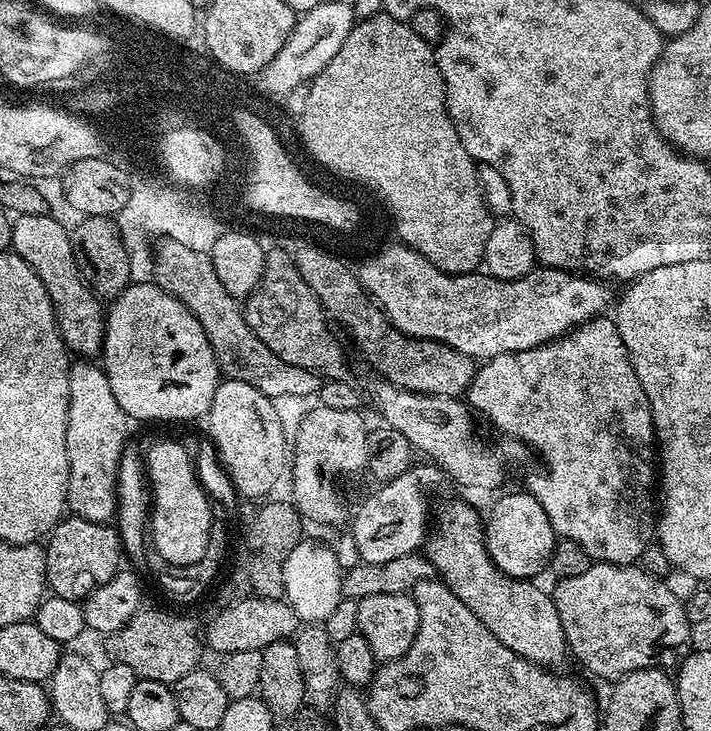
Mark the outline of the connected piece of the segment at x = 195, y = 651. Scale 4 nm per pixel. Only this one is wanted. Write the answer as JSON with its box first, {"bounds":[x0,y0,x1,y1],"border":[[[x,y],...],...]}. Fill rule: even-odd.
{"bounds":[107,607,202,686],"border":[[[141,607],[138,614],[134,614],[134,618],[130,618],[130,622],[126,622],[126,626],[122,626],[122,630],[111,633],[107,637],[108,652],[112,655],[111,659],[118,664],[130,666],[130,670],[136,672],[137,677],[142,680],[153,680],[154,682],[162,682],[175,686],[182,678],[186,678],[186,674],[190,674],[201,663],[200,660],[200,644],[202,648],[202,628],[195,624],[188,616],[179,616],[176,612],[167,612],[164,608],[148,608]]]}

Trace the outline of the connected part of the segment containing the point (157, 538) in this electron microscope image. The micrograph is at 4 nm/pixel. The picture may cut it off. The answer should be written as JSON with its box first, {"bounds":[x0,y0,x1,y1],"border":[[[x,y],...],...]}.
{"bounds":[146,440,214,566],"border":[[[160,440],[152,449],[147,449],[146,452],[146,463],[147,463],[147,476],[148,482],[151,484],[151,517],[150,517],[150,544],[154,549],[156,547],[155,555],[161,560],[165,560],[167,564],[173,564],[174,566],[190,566],[190,562],[198,562],[198,558],[202,558],[202,554],[206,554],[206,546],[208,545],[208,539],[210,538],[210,530],[212,529],[212,522],[214,519],[213,501],[209,499],[207,493],[200,482],[199,477],[196,473],[196,465],[194,463],[193,453],[187,452],[182,445],[176,440]]]}

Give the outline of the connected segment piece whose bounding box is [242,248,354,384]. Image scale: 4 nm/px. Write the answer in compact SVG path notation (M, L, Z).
M276 248L267 253L262 278L243 301L242 307L250 330L254 330L254 334L262 338L262 342L266 342L266 346L270 346L270 350L282 358L282 362L302 366L302 370L310 370L321 381L353 383L348 356L336 341L335 334L328 329L329 317L314 290L306 286L291 251L288 253Z

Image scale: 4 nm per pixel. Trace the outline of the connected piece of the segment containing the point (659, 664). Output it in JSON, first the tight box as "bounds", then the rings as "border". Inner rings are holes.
{"bounds":[550,562,692,682],"border":[[[594,562],[586,574],[559,578],[555,583],[556,589],[551,589],[550,595],[558,610],[558,618],[562,618],[568,651],[575,659],[577,656],[594,675],[601,676],[607,682],[615,682],[643,668],[672,670],[684,659],[692,639],[690,615],[684,609],[685,601],[676,596],[661,577],[646,574],[646,570],[636,564]]]}

